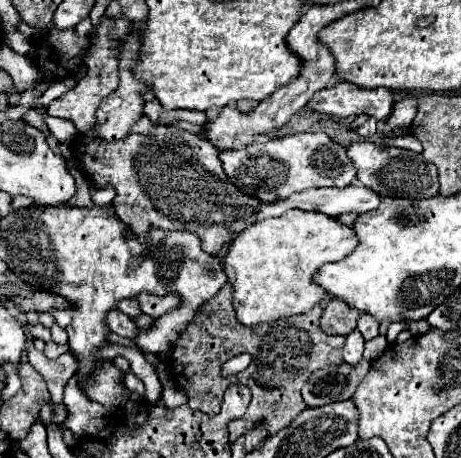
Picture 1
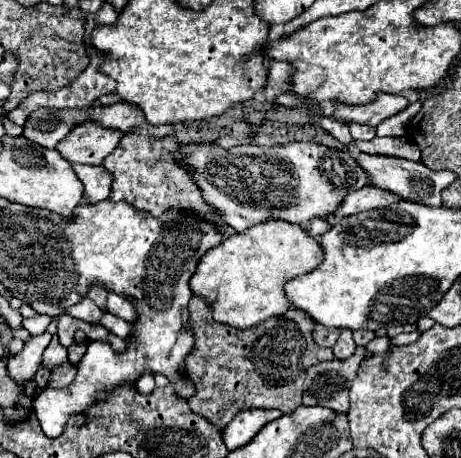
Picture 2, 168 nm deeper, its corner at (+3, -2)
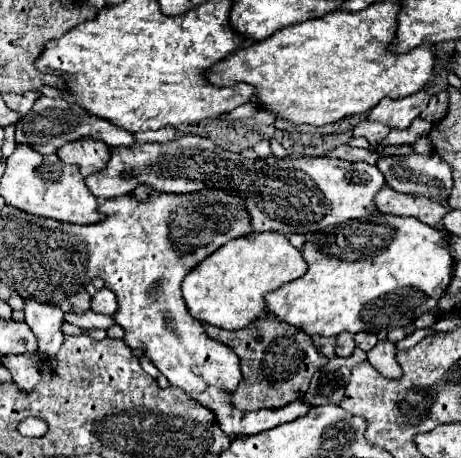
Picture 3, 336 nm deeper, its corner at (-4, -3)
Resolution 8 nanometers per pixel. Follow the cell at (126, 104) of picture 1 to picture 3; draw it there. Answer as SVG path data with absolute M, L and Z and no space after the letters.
M81 138L81 140L73 140L73 142L63 144L59 148L57 156L65 164L79 166L81 174L89 176L89 174L99 172L109 162L109 146L99 140Z

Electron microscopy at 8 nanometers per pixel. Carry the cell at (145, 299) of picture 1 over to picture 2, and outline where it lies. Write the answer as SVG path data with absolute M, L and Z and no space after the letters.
M108 293L108 307L106 311L126 319L126 321L136 321L138 319L138 311L136 311L136 305L132 301L128 301L126 297L122 295L116 295L116 293Z

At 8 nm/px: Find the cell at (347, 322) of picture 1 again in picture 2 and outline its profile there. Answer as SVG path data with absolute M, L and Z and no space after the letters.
M320 323L314 325L314 341L320 347L334 347L338 337L340 337L340 331L336 331L334 327L320 327Z

